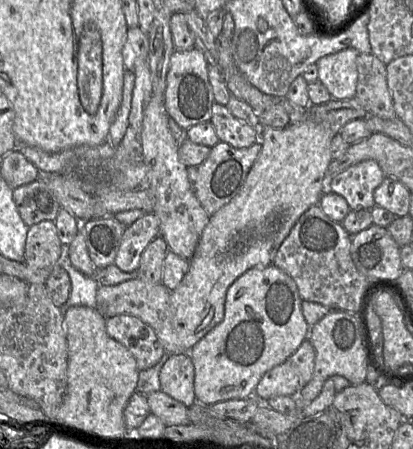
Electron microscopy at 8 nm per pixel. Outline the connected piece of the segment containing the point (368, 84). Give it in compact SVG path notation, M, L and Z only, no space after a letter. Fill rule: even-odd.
M360 53L356 59L356 66L358 78L354 97L368 115L384 119L397 117L387 84L386 65L373 53Z

